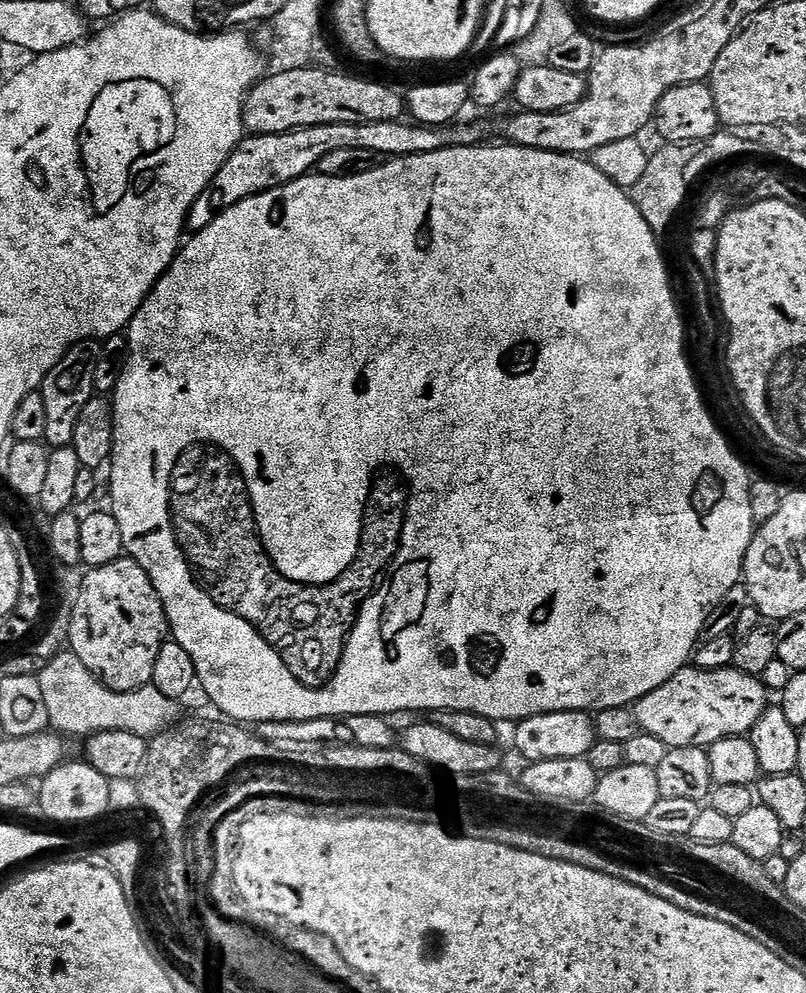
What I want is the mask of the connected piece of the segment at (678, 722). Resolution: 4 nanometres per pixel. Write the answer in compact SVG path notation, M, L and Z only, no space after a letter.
M685 666L658 690L646 694L634 705L639 731L654 734L670 748L703 748L722 739L747 737L752 727L770 707L763 679L739 672L734 666L709 672Z

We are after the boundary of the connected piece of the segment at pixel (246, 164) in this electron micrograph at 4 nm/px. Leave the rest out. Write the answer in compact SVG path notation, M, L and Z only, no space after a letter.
M323 124L297 128L295 132L281 132L278 136L249 135L240 141L222 170L218 170L212 181L211 191L216 192L216 200L220 206L229 208L258 195L259 192L277 188L300 176L307 176L319 165L322 158L326 158L326 154L330 154L338 146L336 132L337 125Z

